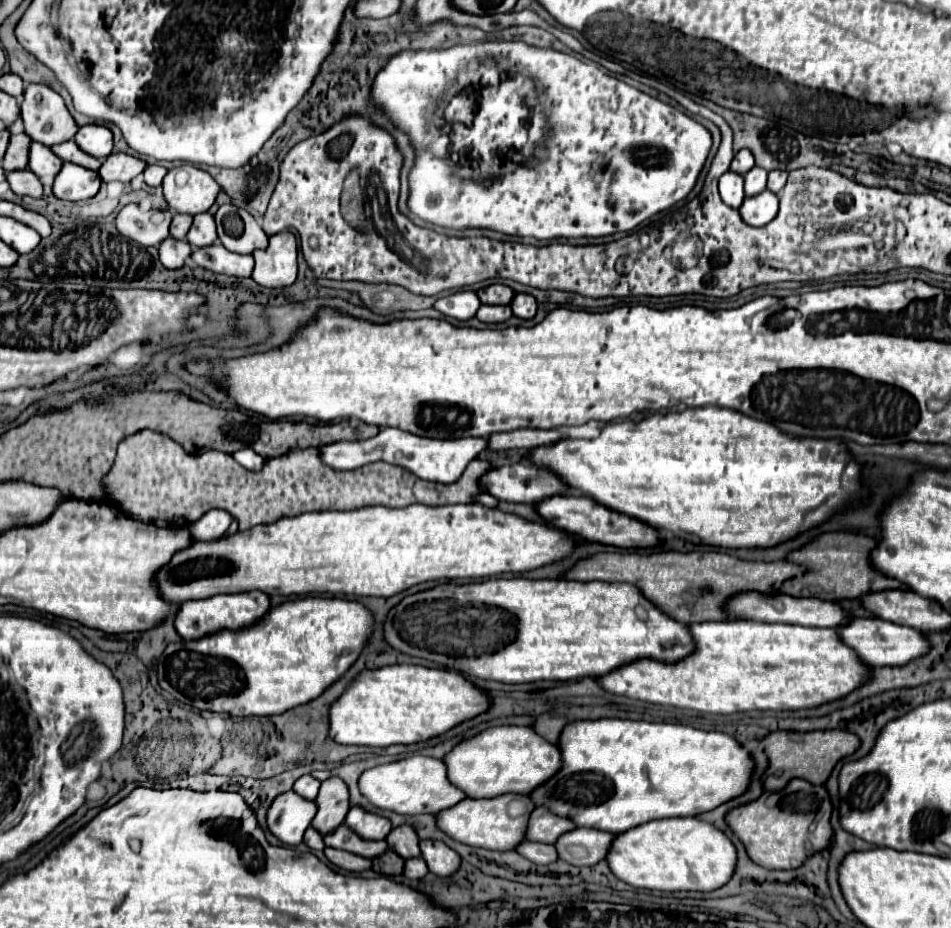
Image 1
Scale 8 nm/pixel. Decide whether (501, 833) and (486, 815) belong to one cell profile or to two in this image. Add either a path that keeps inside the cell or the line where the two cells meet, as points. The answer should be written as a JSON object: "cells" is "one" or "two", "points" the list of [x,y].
{"cells":"one","points":[[490,832]]}

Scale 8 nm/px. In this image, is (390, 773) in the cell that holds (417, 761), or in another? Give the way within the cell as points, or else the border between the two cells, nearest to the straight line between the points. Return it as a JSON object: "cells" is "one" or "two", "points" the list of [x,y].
{"cells":"one","points":[[401,778]]}

